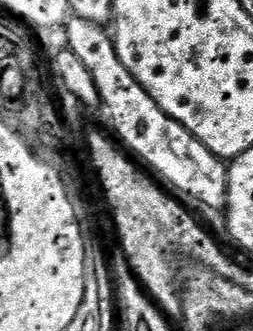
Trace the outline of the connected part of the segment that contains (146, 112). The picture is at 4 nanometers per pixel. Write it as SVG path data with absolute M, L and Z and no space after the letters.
M73 16L66 26L69 33L68 48L78 55L93 77L100 104L103 111L108 112L108 121L113 129L111 132L118 138L119 144L133 158L143 162L161 182L169 181L164 183L177 194L185 193L201 201L208 209L223 210L228 200L228 165L213 155L193 133L186 131L182 123L170 119L166 111L154 103L154 99L150 99L142 83L138 83L138 79L126 71L122 59L118 59L112 34L105 26L95 25L77 16Z

